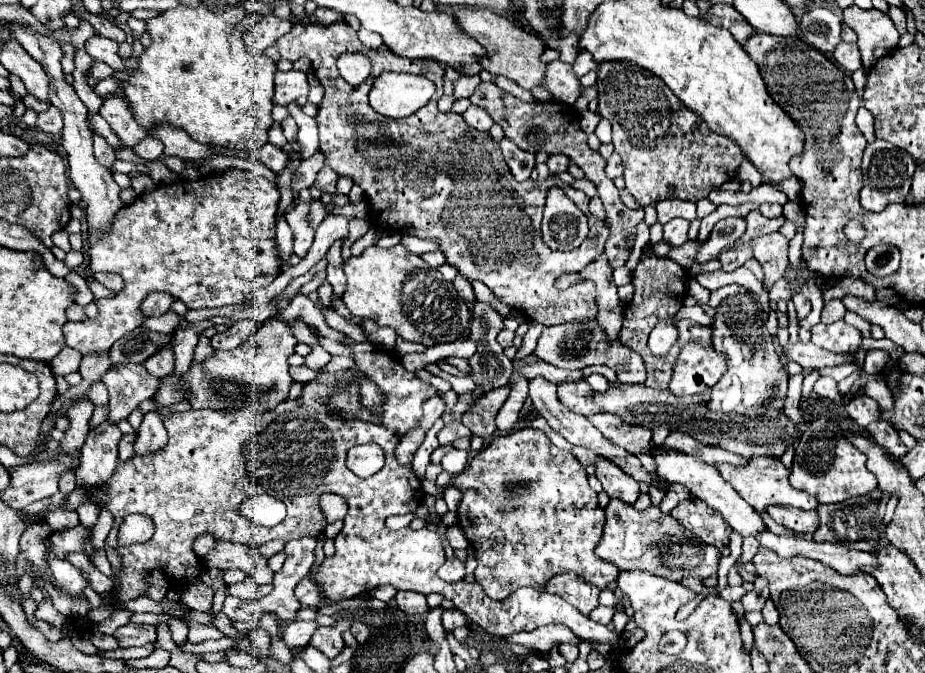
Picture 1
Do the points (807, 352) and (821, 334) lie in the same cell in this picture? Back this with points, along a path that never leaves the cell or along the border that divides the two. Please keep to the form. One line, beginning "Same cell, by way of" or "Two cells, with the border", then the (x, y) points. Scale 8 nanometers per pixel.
Two cells, with the border (811, 341), (815, 345), (818, 345), (819, 347), (822, 347), (823, 349), (826, 349), (827, 351), (833, 353), (841, 354), (855, 352)

